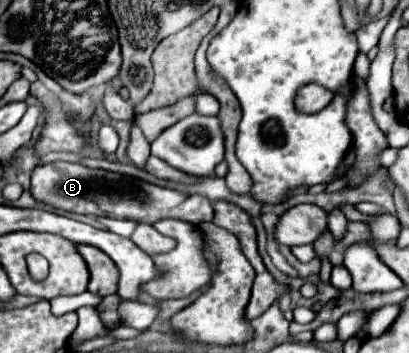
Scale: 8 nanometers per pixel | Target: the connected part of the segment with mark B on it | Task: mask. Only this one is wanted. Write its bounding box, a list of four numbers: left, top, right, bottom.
[30,161,212,225]

